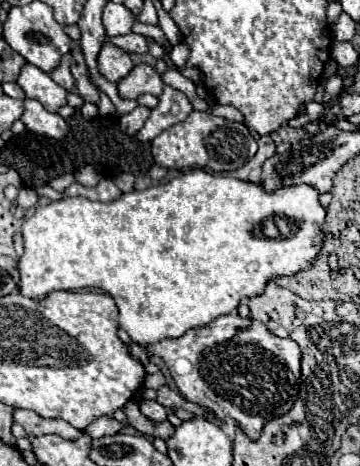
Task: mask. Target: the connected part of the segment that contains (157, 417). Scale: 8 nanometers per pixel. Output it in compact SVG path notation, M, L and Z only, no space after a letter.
M141 401L139 409L151 421L165 421L167 415L173 413L169 407L163 407L159 401Z

